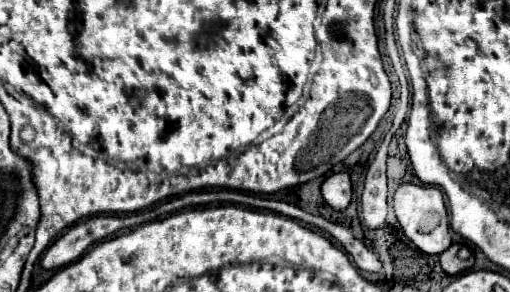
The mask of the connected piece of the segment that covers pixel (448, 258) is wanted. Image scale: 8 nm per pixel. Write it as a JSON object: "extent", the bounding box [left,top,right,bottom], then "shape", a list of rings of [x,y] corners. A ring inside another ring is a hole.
{"extent":[440,245,474,275],"shape":[[[450,245],[442,255],[440,255],[440,265],[442,269],[448,273],[448,275],[458,275],[466,269],[472,267],[474,263],[474,257],[468,257],[468,259],[460,259],[458,257],[458,251],[460,251],[460,245]]]}

